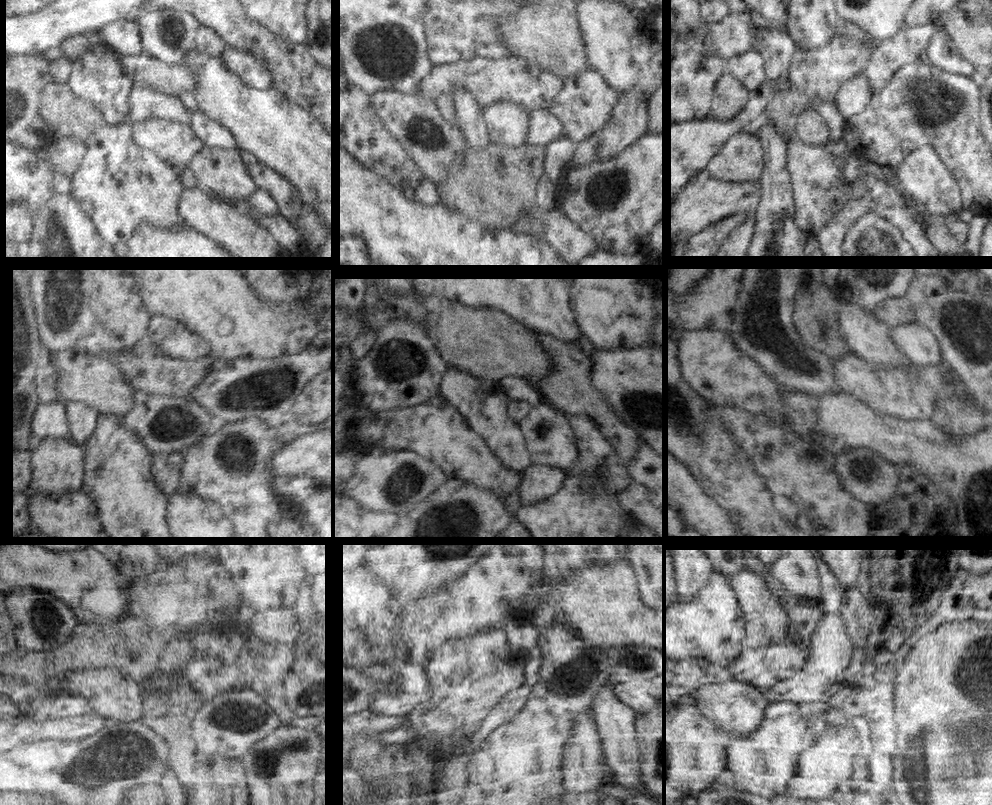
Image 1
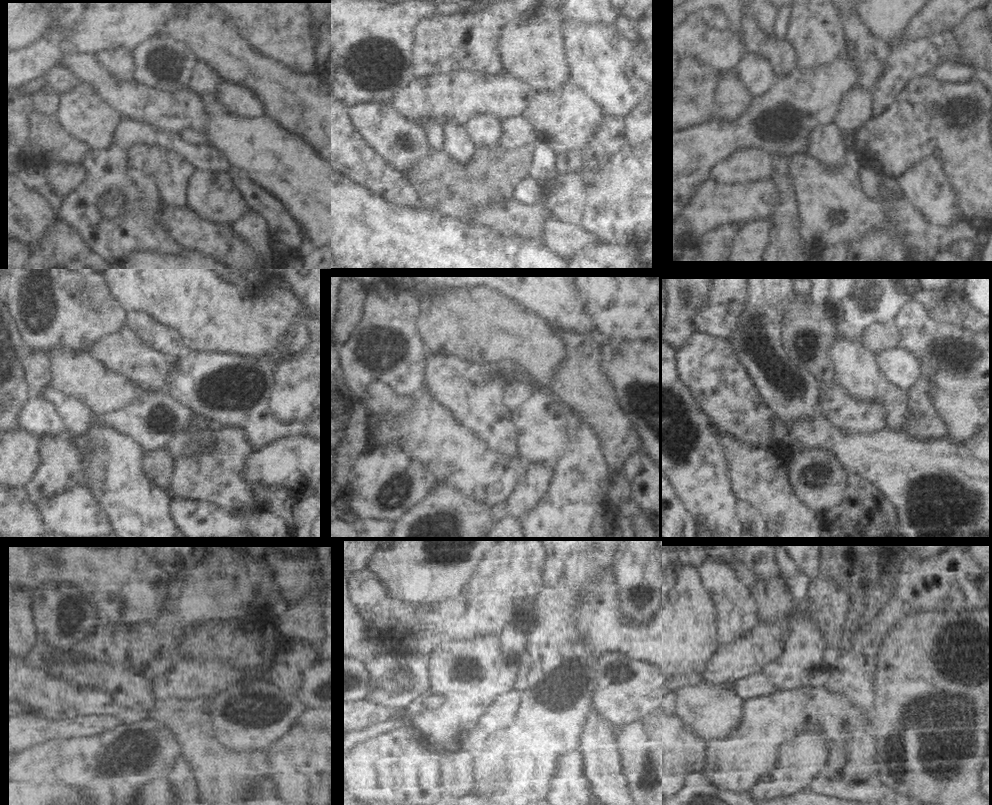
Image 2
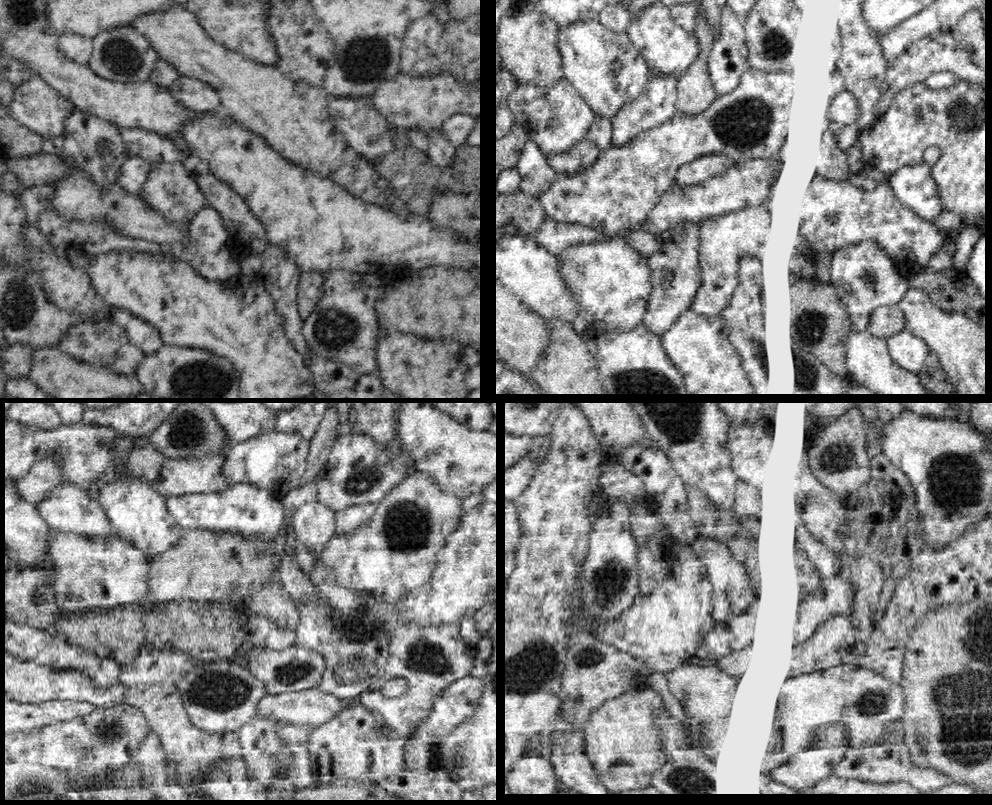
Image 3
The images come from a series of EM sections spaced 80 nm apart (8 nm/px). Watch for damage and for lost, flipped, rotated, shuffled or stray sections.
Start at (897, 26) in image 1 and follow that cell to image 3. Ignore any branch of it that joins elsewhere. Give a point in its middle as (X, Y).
(889, 4)

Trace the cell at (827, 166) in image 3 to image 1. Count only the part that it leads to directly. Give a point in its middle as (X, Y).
(810, 127)

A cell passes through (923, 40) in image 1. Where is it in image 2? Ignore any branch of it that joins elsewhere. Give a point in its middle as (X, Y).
(914, 59)

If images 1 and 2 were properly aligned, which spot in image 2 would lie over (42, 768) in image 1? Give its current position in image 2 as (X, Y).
(58, 764)

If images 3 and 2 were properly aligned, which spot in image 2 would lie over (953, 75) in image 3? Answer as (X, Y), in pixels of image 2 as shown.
(954, 73)

